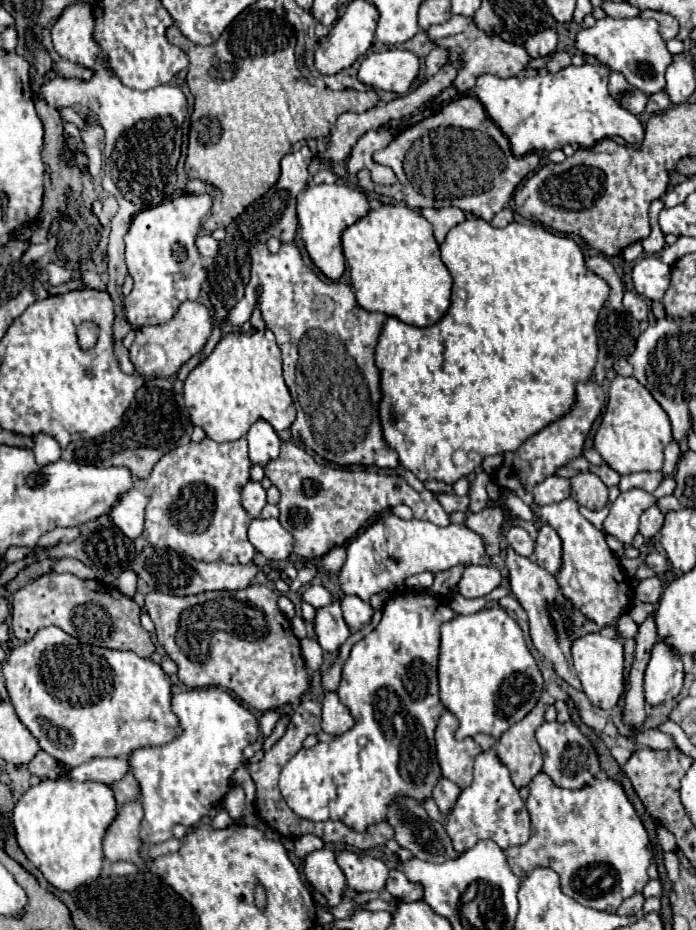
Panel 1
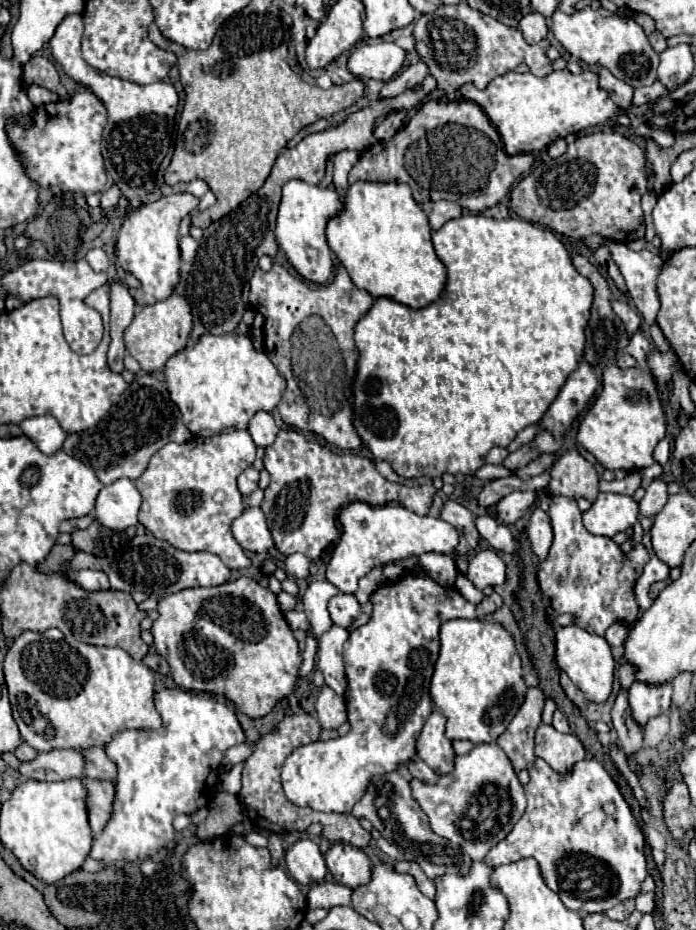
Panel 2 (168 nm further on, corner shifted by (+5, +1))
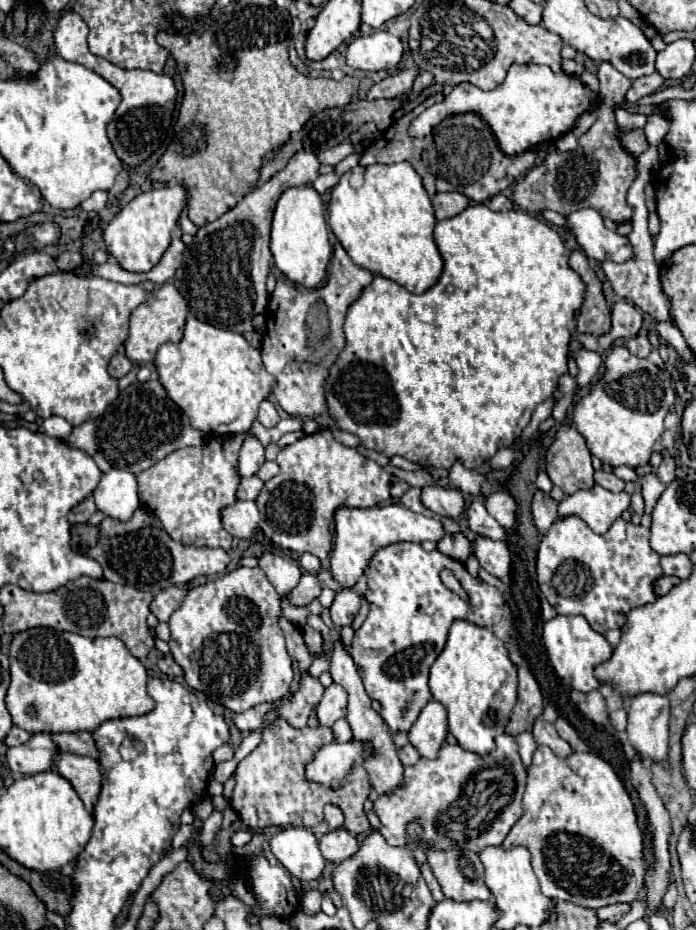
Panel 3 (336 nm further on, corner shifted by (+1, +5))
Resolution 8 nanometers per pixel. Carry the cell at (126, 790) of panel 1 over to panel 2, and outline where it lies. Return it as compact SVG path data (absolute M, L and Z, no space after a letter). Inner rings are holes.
M89 747L89 749L81 749L83 759L87 759L87 767L85 767L85 775L91 779L109 779L115 781L117 777L117 767L115 763L105 755L103 747Z

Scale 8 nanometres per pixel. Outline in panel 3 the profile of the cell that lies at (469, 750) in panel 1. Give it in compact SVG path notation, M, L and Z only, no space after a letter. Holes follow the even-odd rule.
M429 701L415 725L409 731L411 745L421 753L421 757L437 759L439 749L447 737L447 709L439 701Z

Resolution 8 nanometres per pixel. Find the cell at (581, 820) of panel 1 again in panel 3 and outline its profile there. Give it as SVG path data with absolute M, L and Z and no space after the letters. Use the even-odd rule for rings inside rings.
M539 745L535 749L535 755L533 755L533 763L527 771L527 789L525 789L525 795L523 795L523 817L511 827L509 835L505 837L503 841L503 849L511 849L511 847L527 847L531 851L531 863L533 863L533 869L535 869L535 875L541 883L541 891L551 897L551 899L561 899L561 901L569 901L569 903L575 903L575 905L581 905L581 907L591 907L591 909L599 909L599 907L605 907L605 905L611 905L611 903L631 903L633 899L637 899L639 891L645 887L645 873L647 873L647 865L643 861L643 835L641 835L641 829L637 825L637 815L635 815L635 807L633 807L633 801L631 797L627 795L619 775L613 771L613 767L601 759L599 755L595 753L571 753L569 757L561 759L557 757L549 747L545 745Z

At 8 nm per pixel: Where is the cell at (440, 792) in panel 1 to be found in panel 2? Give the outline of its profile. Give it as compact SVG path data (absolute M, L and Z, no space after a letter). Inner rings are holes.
M413 759L409 765L407 765L407 769L409 769L409 773L413 775L413 777L417 777L417 779L421 779L421 781L427 781L427 783L437 783L437 773L431 769L431 767L427 767L421 759Z

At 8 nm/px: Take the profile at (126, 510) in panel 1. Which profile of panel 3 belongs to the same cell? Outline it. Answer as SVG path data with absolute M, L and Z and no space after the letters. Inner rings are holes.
M109 471L101 477L93 499L99 511L115 521L129 521L139 509L137 481L129 471Z

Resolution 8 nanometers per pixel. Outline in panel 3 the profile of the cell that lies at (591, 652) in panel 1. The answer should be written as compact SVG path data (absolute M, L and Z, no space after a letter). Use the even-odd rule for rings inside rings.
M575 615L553 617L543 627L543 643L545 643L547 655L549 655L549 661L555 669L555 673L559 675L559 679L565 685L569 685L577 691L583 691L583 693L589 693L589 691L595 691L601 687L601 681L593 675L593 671L597 665L611 659L613 647L607 643L607 639L601 633L593 631L583 617L579 617L579 615L577 617Z

